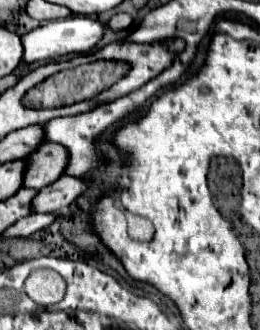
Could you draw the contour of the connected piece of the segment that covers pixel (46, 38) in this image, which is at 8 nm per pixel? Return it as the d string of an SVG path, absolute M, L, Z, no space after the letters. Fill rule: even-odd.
M70 16L64 20L54 20L54 22L46 22L38 28L34 28L32 32L22 34L22 48L24 48L24 56L22 60L26 64L34 64L34 62L46 62L46 60L54 60L66 54L82 54L82 52L90 52L96 42L102 38L106 30L106 24L92 20L88 16Z

